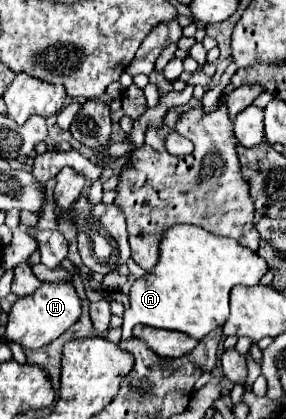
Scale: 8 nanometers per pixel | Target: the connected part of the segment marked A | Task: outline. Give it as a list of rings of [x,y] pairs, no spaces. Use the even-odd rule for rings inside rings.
[[[174,224],[160,240],[158,264],[134,280],[130,288],[130,306],[122,316],[122,338],[130,338],[136,324],[146,324],[188,332],[188,336],[202,340],[202,318],[228,314],[228,294],[232,286],[254,286],[266,270],[268,264],[236,240],[216,236],[194,224]]]

